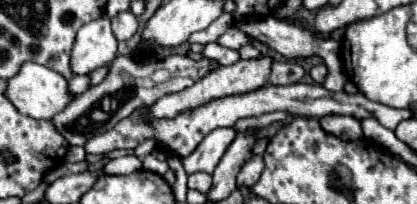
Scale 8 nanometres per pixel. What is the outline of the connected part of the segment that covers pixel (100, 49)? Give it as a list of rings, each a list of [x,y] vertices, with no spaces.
[[[101,16],[85,24],[75,38],[71,50],[71,72],[91,74],[93,70],[107,66],[117,56],[117,40],[111,32],[111,20]]]

